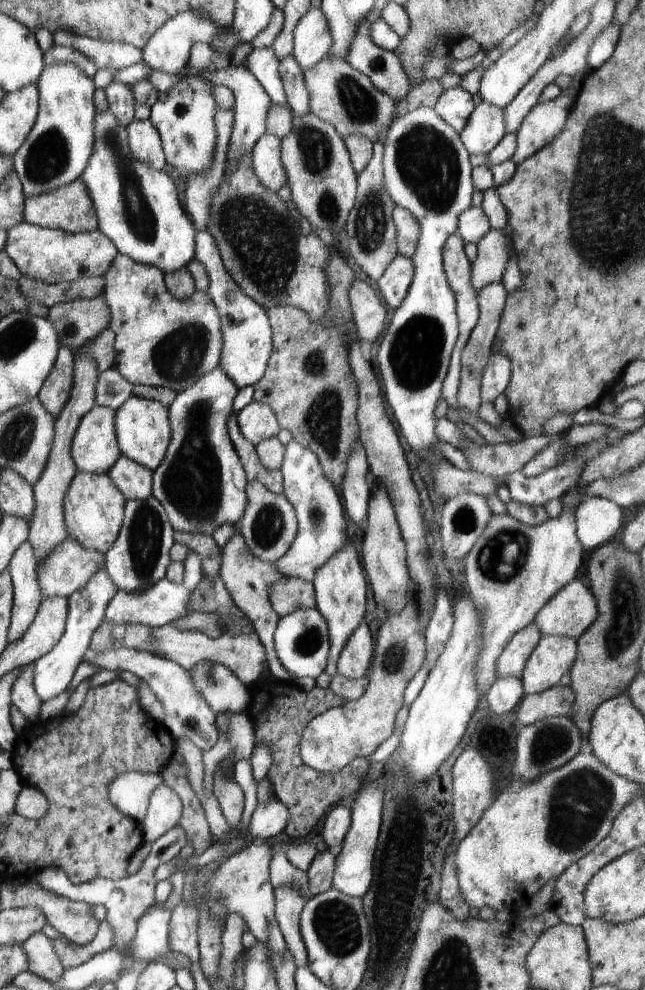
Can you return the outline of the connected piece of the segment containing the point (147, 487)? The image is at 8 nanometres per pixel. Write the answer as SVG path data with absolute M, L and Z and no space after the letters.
M122 454L106 474L128 501L150 498L153 495L153 470L126 458Z

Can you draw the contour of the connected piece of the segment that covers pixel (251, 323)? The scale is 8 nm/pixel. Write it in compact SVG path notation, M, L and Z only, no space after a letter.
M210 231L198 232L195 239L195 259L207 272L209 278L207 293L219 310L221 318L223 347L219 364L238 390L246 386L254 386L264 376L273 351L273 332L266 309L246 296L228 274Z

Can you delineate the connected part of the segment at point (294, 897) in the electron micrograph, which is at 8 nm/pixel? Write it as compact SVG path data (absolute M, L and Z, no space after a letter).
M281 887L274 890L273 893L275 896L275 921L280 927L287 950L292 954L297 968L309 968L307 950L299 927L301 912L307 900L288 887Z

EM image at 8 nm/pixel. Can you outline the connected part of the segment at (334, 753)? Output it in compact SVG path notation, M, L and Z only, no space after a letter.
M410 588L405 605L399 611L386 611L383 617L365 693L355 701L347 700L313 718L301 734L301 757L314 770L335 773L358 757L368 758L392 734L405 688L421 669L427 650L417 592Z

